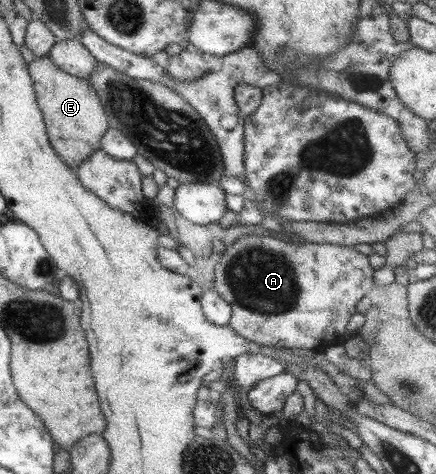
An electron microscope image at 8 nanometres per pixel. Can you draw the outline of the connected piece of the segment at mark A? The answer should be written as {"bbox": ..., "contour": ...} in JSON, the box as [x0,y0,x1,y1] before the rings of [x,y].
{"bbox":[212,234,374,350],"contour":[[[244,234],[226,247],[220,261],[214,265],[212,289],[230,305],[231,318],[227,327],[238,336],[265,347],[317,350],[318,346],[332,346],[336,335],[345,333],[350,316],[356,313],[354,305],[371,292],[374,270],[367,257],[352,247],[287,240],[278,234],[269,237]]]}

